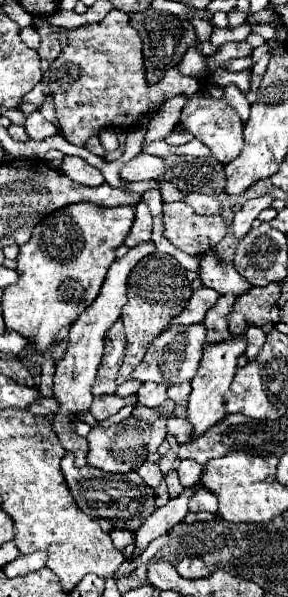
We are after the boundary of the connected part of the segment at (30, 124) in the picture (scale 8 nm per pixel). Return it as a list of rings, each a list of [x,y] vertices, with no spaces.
[[[41,112],[29,114],[29,116],[25,118],[25,124],[23,124],[23,126],[25,126],[29,138],[33,138],[33,140],[45,140],[45,138],[57,134],[55,124],[49,122],[49,120],[45,120],[45,118],[41,116]]]

